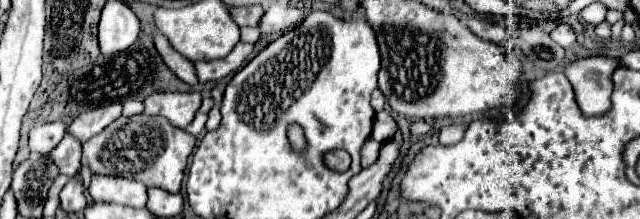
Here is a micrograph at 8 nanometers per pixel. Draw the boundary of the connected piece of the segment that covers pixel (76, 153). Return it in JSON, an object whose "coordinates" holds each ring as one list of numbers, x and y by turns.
{"coordinates":[[66,133,64,139,48,153,48,159,58,167,62,175,74,177,80,171,80,149,82,149,82,141]]}

